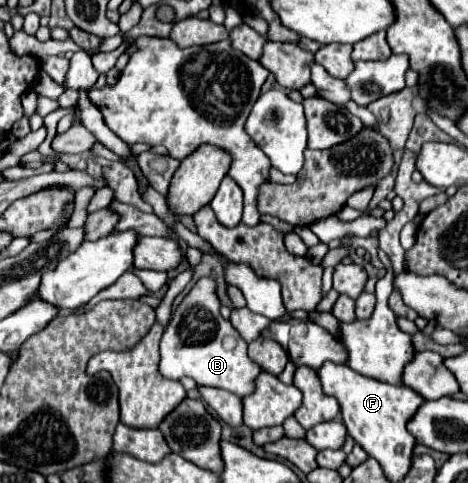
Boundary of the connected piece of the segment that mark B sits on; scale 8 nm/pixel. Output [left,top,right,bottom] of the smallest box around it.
[159,277,261,397]

